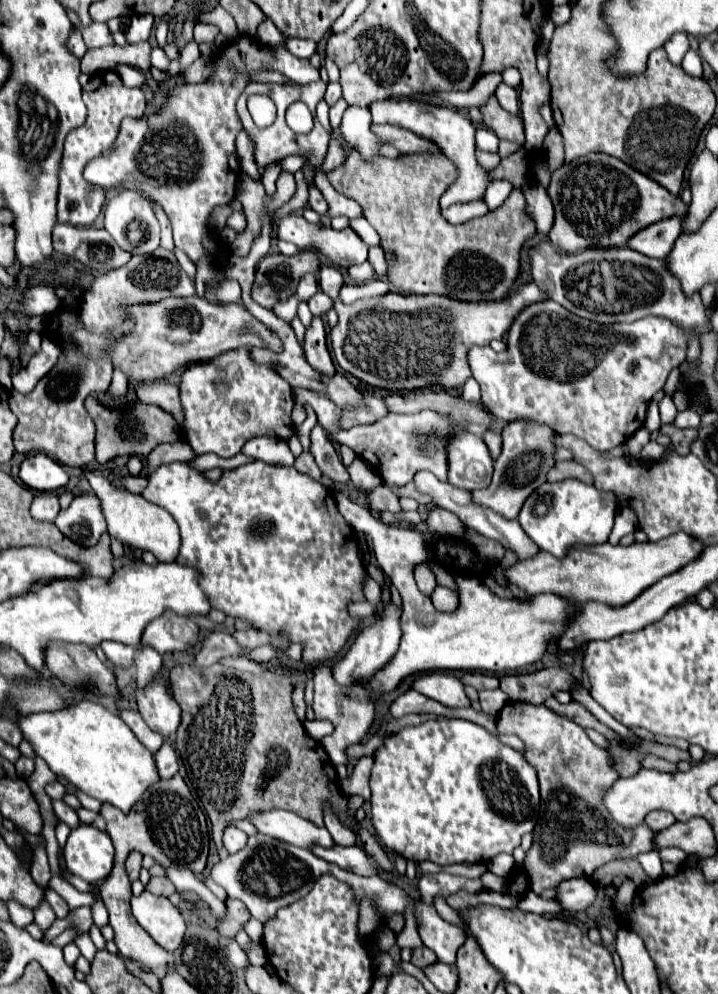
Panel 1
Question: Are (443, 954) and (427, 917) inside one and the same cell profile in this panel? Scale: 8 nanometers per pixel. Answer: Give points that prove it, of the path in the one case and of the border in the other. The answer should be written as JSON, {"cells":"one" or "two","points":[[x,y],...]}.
{"cells":"one","points":[[441,951],[440,933]]}

